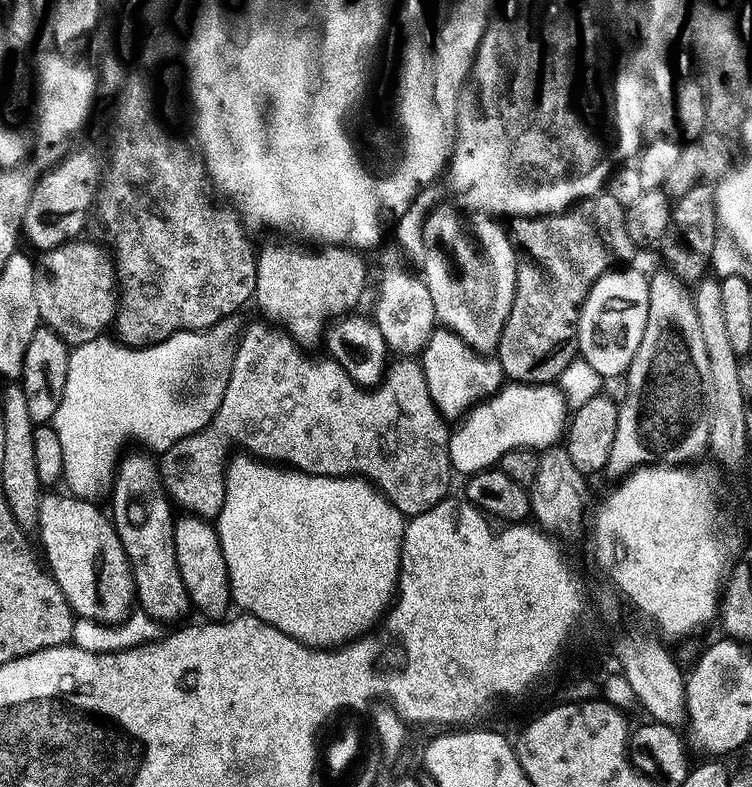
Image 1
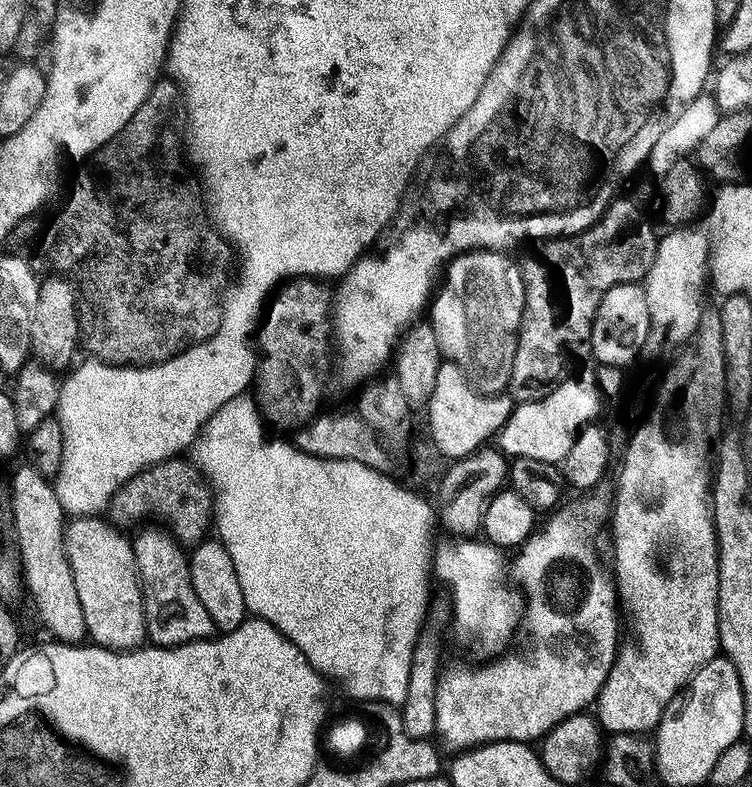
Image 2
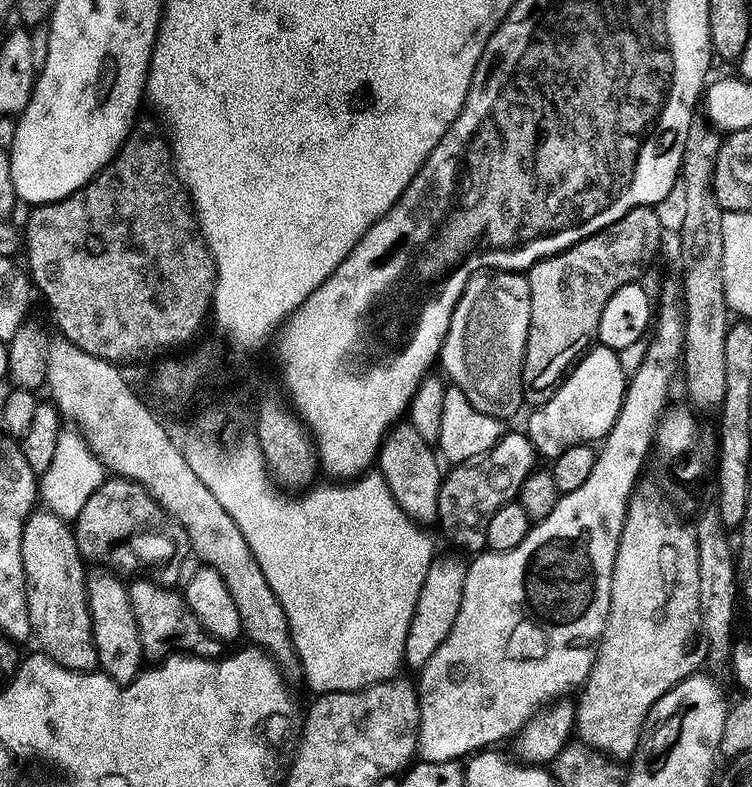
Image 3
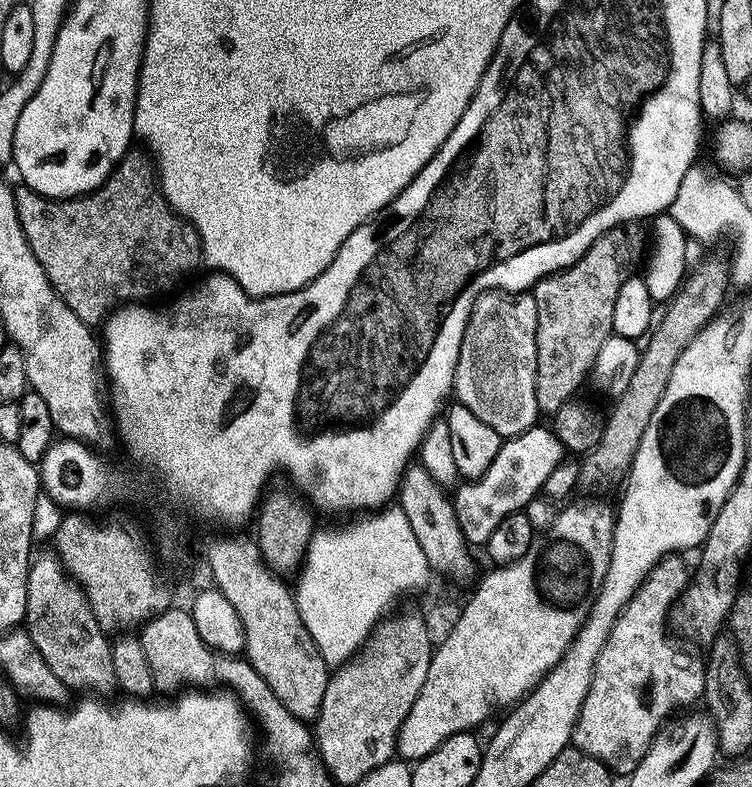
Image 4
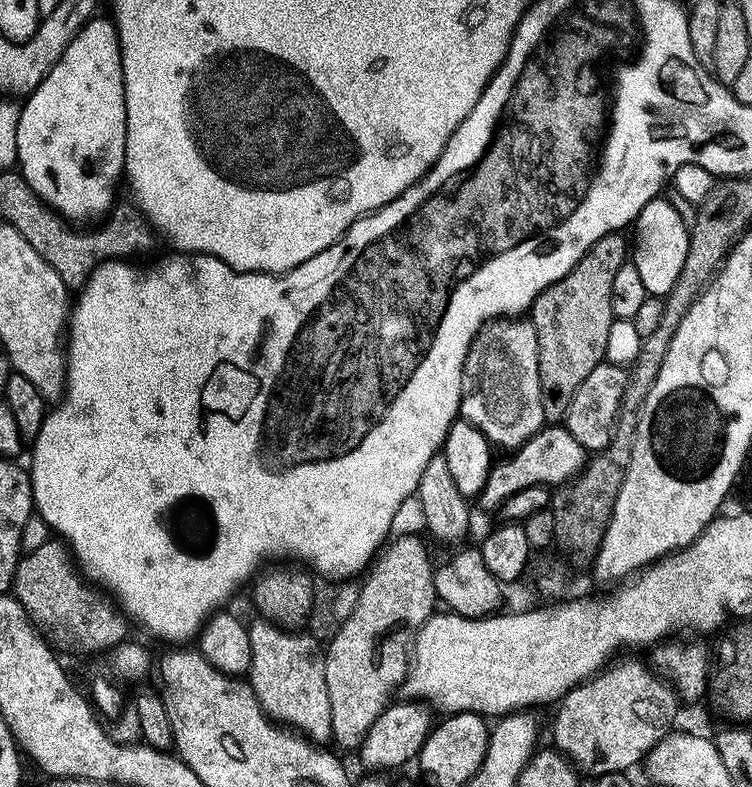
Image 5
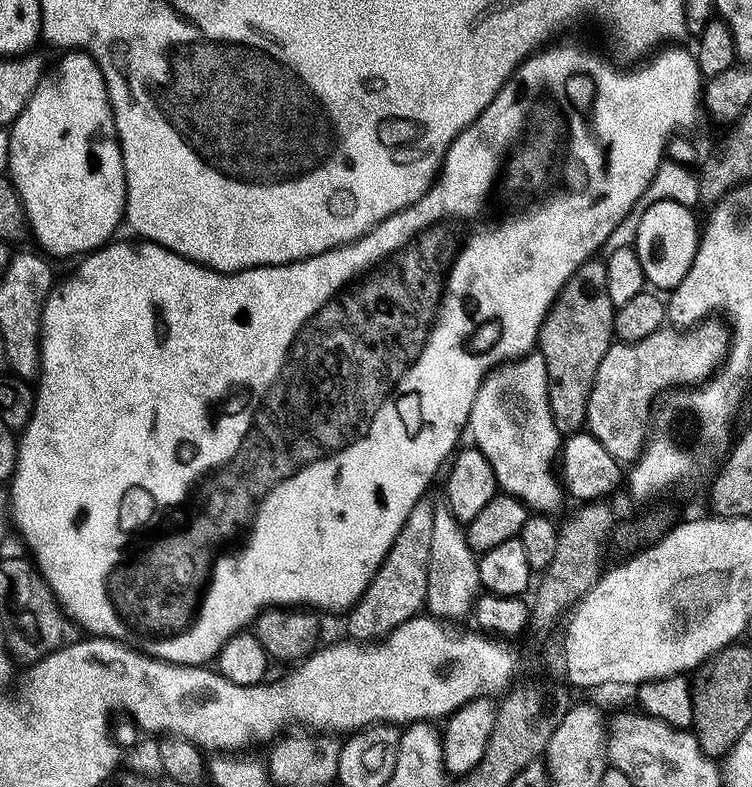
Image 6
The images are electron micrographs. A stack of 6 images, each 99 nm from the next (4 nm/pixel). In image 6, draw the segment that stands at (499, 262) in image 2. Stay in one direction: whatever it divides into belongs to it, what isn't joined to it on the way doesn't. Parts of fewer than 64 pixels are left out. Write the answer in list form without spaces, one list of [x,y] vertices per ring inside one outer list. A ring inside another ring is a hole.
[[[539,350],[492,369],[480,385],[468,416],[475,447],[490,462],[501,493],[515,500],[565,499],[561,481],[552,473],[552,459],[562,448],[562,434],[554,426],[548,401],[546,362]]]

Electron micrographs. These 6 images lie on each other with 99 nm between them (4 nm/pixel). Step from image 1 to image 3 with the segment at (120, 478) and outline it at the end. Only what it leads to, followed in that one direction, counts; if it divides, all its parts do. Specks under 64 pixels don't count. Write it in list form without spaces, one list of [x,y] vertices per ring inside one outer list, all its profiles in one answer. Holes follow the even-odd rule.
[[[145,578],[128,584],[128,597],[134,610],[134,618],[138,622],[142,650],[149,661],[159,662],[175,652],[201,656],[207,660],[217,659],[221,655],[221,641],[215,640],[201,626],[183,595],[175,587],[157,584],[155,580]]]

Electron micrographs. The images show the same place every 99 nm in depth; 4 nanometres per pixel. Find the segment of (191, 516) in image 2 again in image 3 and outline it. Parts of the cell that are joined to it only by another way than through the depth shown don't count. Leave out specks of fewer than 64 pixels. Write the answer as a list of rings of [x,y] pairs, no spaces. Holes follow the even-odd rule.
[[[109,475],[98,490],[86,498],[86,506],[82,506],[74,521],[74,531],[77,548],[85,561],[109,560],[117,564],[112,565],[117,569],[149,568],[151,579],[165,586],[181,583],[180,571],[190,559],[189,538],[184,527],[148,493],[148,489],[125,476]],[[171,544],[169,556],[155,552],[155,548],[168,548]]]

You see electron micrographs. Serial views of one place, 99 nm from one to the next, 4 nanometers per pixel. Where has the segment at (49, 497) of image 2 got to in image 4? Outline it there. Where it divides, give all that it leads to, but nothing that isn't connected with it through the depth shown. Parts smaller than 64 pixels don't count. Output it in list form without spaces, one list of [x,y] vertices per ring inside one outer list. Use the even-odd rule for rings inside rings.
[[[51,551],[37,553],[28,568],[25,623],[26,631],[46,666],[66,688],[92,690],[96,696],[117,691],[111,641],[94,618],[85,592]]]

